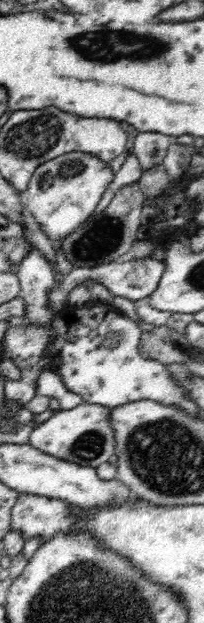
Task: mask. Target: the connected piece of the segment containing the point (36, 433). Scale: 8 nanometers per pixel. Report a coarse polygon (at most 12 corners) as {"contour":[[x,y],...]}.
{"contour":[[108,407],[58,410],[28,444],[97,468],[113,454]]}

